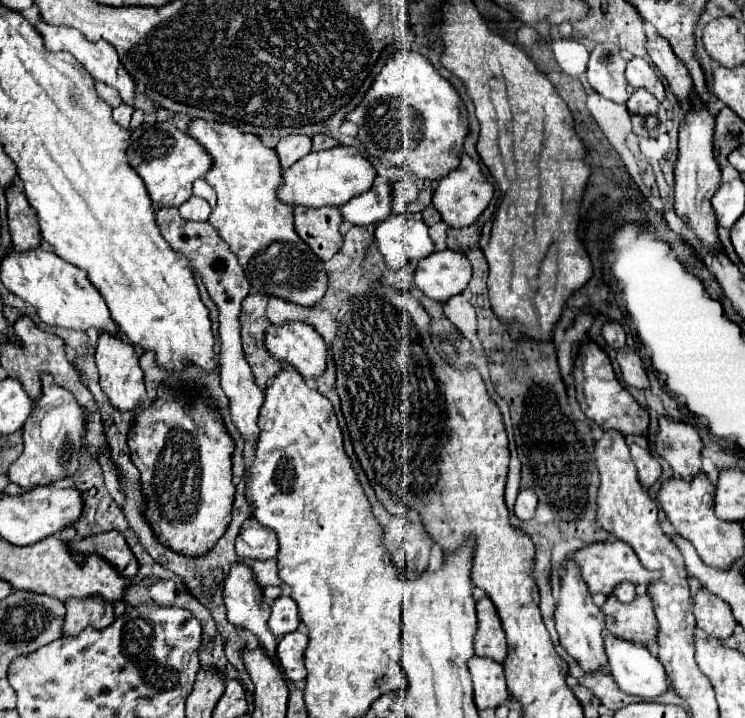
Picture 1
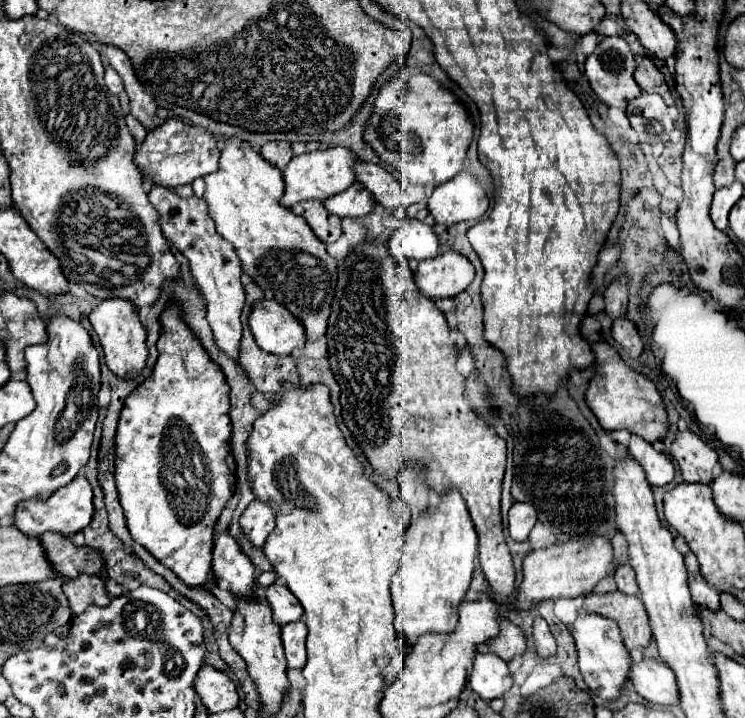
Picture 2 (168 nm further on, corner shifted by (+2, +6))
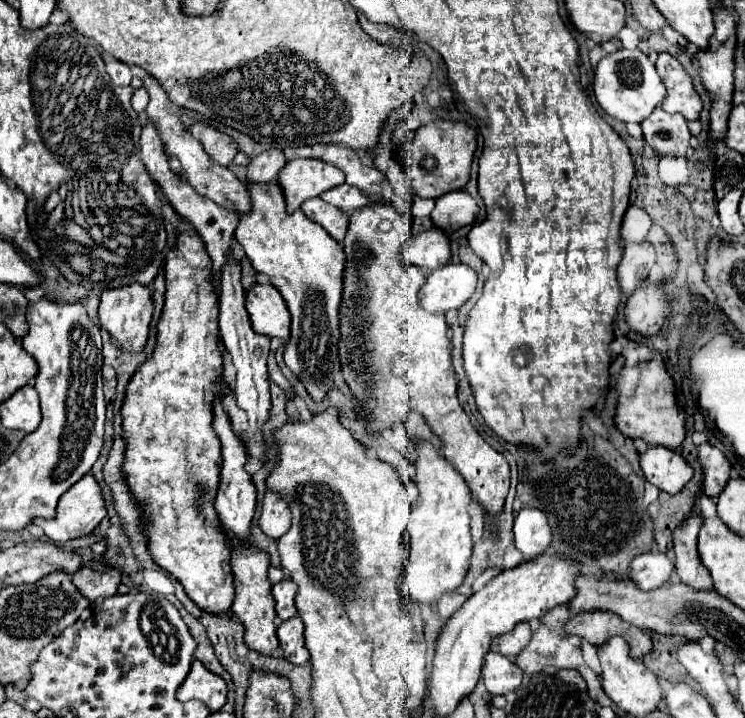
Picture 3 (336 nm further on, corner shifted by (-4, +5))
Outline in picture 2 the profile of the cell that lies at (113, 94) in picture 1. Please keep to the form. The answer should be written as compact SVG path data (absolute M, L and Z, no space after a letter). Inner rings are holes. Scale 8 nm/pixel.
M106 68L106 76L104 76L104 80L106 80L106 86L108 86L108 90L114 94L114 96L118 96L124 88L122 88L122 80L120 80L120 76L112 70L112 68Z

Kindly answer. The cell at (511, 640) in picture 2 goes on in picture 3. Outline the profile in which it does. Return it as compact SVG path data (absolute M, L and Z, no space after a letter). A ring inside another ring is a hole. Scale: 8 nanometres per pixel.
M520 623L518 627L514 627L510 633L500 635L492 641L492 651L494 653L502 653L506 657L516 657L530 641L532 631L528 623Z

